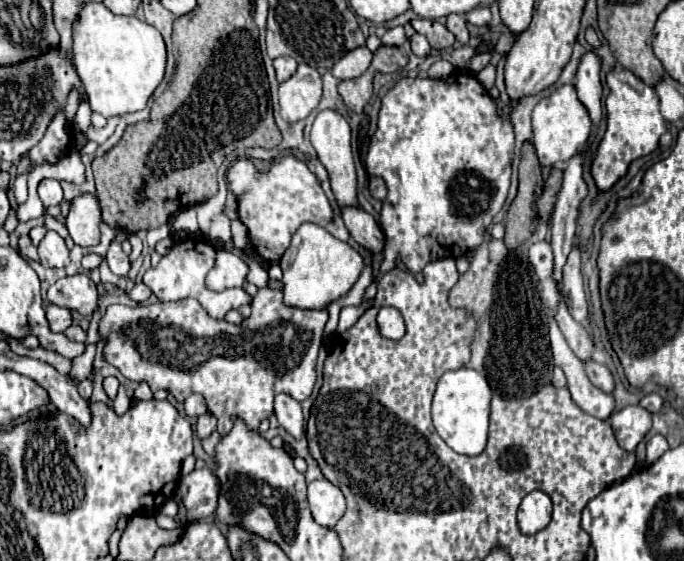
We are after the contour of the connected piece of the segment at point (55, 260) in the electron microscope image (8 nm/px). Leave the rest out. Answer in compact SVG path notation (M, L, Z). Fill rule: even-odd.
M48 231L46 237L40 241L38 255L40 255L40 265L46 269L62 269L70 263L68 247L56 231Z

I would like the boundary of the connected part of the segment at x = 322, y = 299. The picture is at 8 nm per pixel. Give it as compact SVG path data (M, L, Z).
M302 223L292 237L290 247L280 259L282 267L282 293L284 305L298 309L328 309L332 301L348 295L352 285L358 281L364 259L362 255L344 241L338 241L324 227L316 223Z

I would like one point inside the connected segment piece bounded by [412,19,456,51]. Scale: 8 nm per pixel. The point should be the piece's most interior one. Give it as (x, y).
(440, 38)

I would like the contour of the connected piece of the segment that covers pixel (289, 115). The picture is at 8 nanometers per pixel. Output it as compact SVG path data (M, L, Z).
M300 63L298 71L284 83L280 83L280 113L286 123L296 123L306 119L312 109L316 109L322 97L320 73Z

